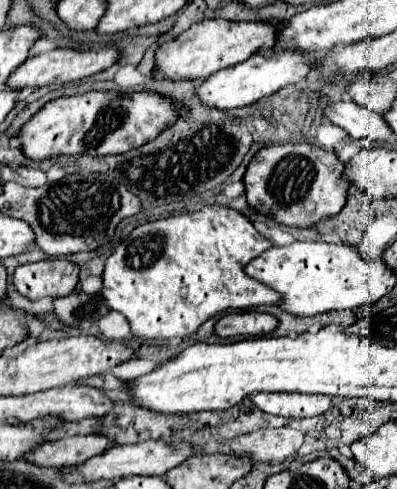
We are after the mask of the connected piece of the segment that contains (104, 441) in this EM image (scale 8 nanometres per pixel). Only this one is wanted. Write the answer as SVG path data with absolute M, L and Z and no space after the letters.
M90 433L90 435L64 437L58 441L46 441L42 443L42 447L36 447L24 457L42 467L70 467L80 465L94 455L102 455L110 447L114 447L114 441L110 437Z

